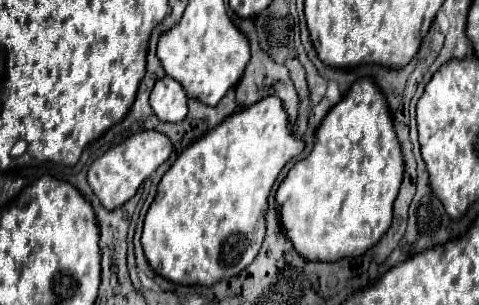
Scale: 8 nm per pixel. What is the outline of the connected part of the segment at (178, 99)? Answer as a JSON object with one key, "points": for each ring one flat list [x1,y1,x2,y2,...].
{"points":[[164,77,152,89,150,107,160,121,182,121,188,113,188,95,178,81]]}

